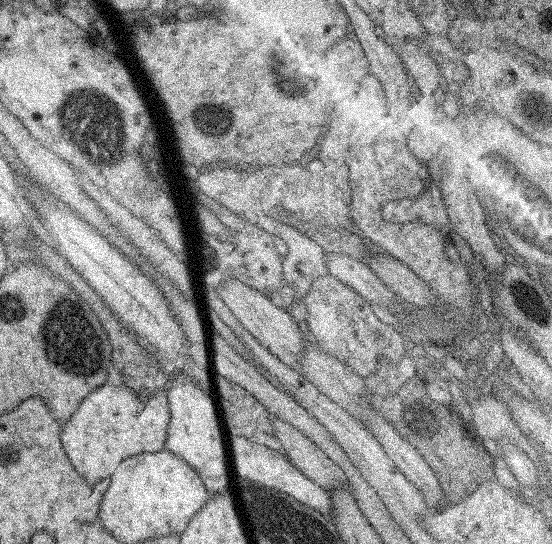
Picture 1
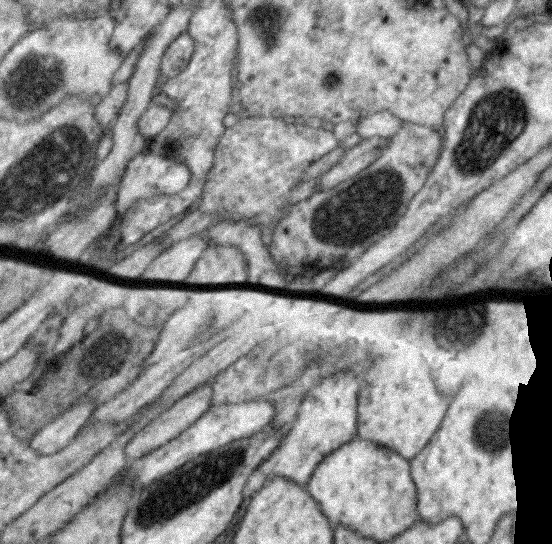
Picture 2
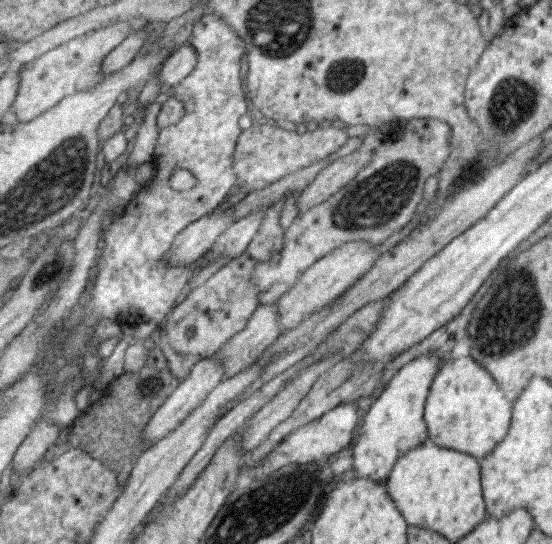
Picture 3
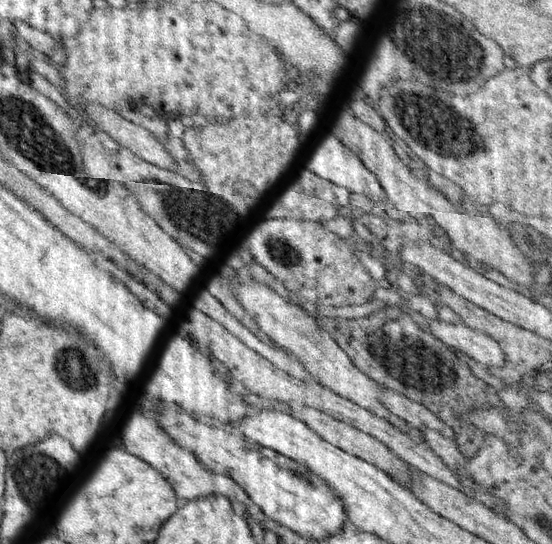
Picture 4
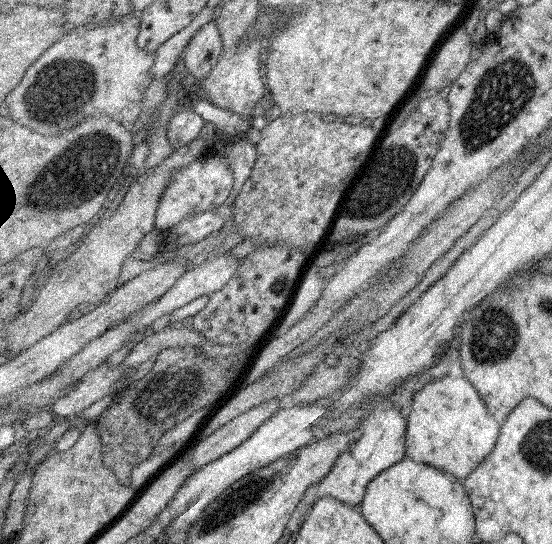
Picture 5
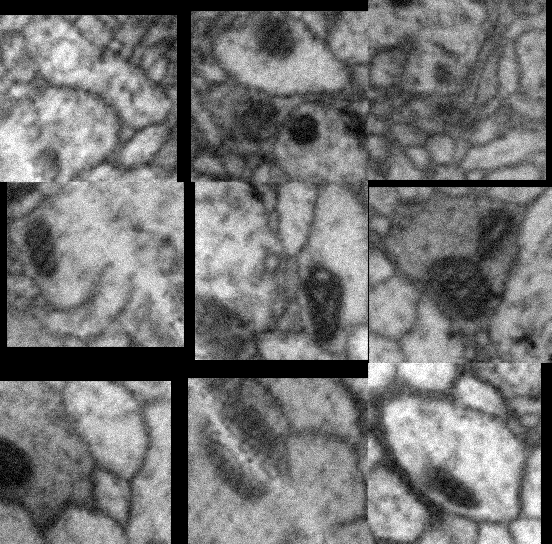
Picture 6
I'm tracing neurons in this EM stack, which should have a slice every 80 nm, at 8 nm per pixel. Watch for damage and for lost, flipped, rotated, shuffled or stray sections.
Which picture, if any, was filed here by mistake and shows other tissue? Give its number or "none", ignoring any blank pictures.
6

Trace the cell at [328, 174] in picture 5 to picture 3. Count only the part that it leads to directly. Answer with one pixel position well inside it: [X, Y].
[264, 153]

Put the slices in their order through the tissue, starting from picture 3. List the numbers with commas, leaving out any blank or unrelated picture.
3, 1, 2, 5, 4

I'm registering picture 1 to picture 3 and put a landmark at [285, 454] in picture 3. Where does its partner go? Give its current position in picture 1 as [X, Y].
[273, 476]

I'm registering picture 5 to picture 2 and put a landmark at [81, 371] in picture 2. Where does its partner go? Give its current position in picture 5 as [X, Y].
[144, 406]

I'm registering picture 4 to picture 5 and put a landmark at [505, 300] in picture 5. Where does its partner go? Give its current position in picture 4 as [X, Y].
[60, 326]

